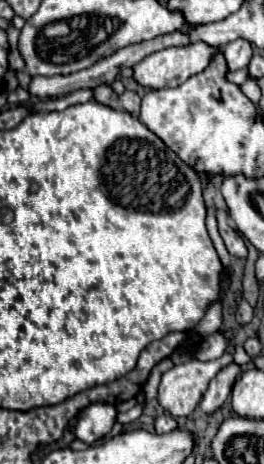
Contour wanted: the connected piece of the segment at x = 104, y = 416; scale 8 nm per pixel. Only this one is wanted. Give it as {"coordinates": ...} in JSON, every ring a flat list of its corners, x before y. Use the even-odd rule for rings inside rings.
{"coordinates":[[92,403,90,407,86,407,86,411,82,411,78,415,78,423,76,423,76,437,80,441,92,443,98,437,104,437,106,433,110,433,114,421,116,421,116,407,108,405,108,403]]}

